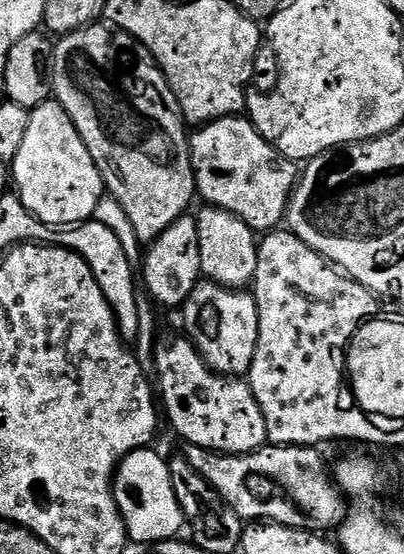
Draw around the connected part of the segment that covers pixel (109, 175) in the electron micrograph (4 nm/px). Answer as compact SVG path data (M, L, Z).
M106 24L86 26L84 29L77 30L71 34L63 34L57 39L54 47L54 88L52 94L56 101L62 105L64 112L68 112L68 116L72 120L76 132L80 132L80 136L88 148L88 152L92 156L96 168L102 174L102 185L105 193L117 200L120 208L124 208L124 213L128 216L128 220L132 220L132 228L136 232L139 243L149 244L154 242L168 227L176 224L176 220L184 217L187 211L189 211L186 209L193 202L196 202L194 169L190 163L188 130L185 130L187 127L184 125L180 104L176 100L176 96L172 92L168 80L163 76L161 68L155 64L154 57L148 52L148 48L140 45L131 34L125 34L123 30L111 28Z

